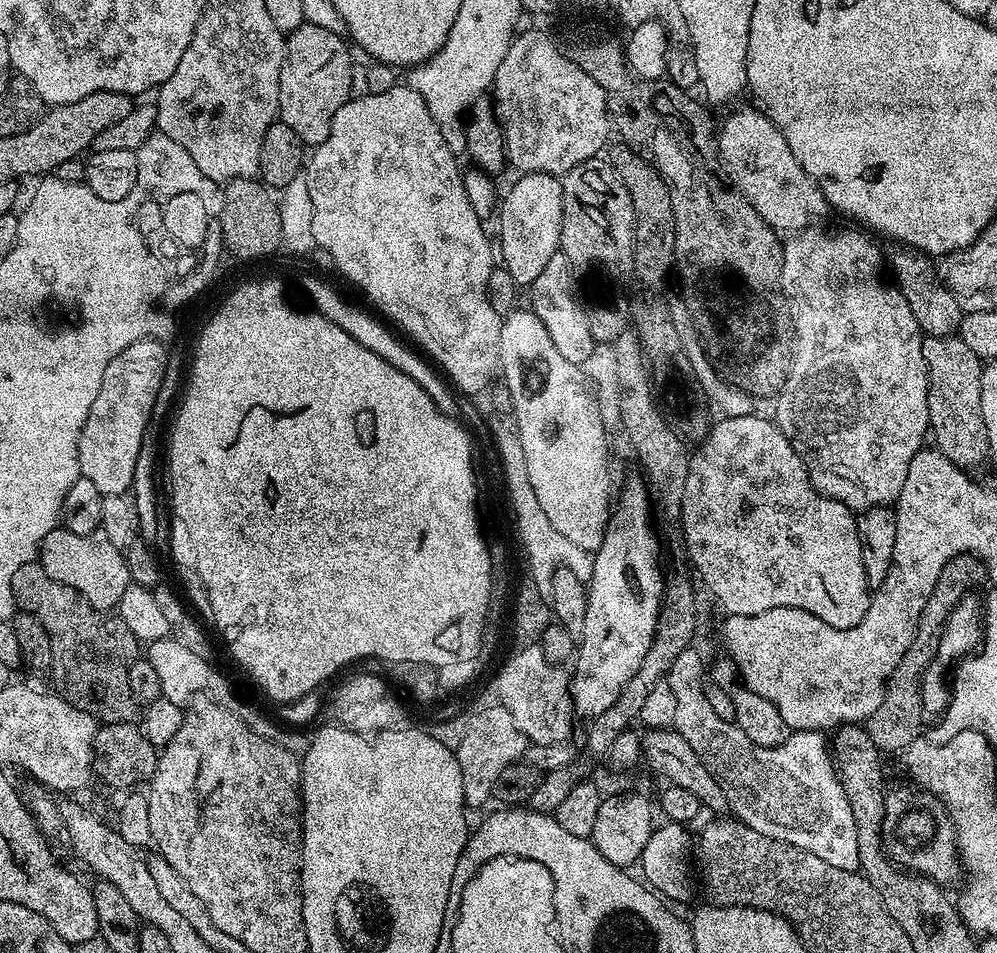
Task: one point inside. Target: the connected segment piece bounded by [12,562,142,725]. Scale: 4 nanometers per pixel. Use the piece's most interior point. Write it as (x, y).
(93, 650)

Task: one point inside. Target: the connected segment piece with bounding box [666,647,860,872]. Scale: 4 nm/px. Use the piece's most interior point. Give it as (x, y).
(793, 792)

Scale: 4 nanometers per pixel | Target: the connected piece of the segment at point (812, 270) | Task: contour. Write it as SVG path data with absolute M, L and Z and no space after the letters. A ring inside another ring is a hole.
M809 226L802 232L789 235L783 241L782 290L784 297L788 300L788 309L794 322L794 346L792 347L790 374L774 400L776 403L774 419L780 429L788 435L789 440L800 446L805 444L810 451L816 452L817 462L830 475L837 476L840 480L849 480L853 490L865 500L865 505L888 506L900 497L900 491L906 482L906 474L910 470L910 462L914 458L914 454L918 454L920 449L925 447L926 437L930 432L928 426L928 367L926 358L922 358L924 336L906 298L900 293L899 288L890 283L889 277L886 275L886 256L880 253L880 248L871 240L871 238L873 239L871 235L860 232L823 232L820 228Z

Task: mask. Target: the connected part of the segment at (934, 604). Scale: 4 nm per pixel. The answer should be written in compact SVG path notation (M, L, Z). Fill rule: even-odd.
M967 552L955 555L946 562L945 566L942 566L938 582L935 583L926 606L920 611L914 638L906 654L902 656L902 661L895 667L894 673L888 679L882 705L878 706L871 718L864 722L870 740L881 753L903 753L921 735L920 728L926 716L922 706L921 680L929 664L937 656L938 645L940 645L949 614L963 603L964 593L976 582L977 577L973 573L974 563L981 563L981 560Z

